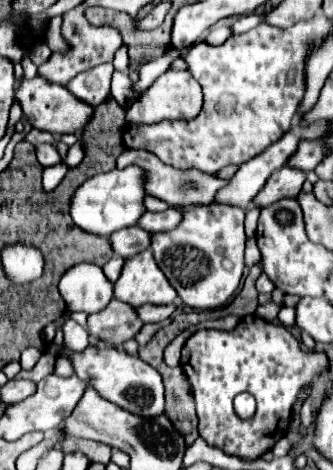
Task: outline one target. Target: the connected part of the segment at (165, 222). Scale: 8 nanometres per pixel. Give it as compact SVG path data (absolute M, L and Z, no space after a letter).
M168 208L164 212L156 212L156 214L154 212L144 212L136 226L146 230L146 232L156 234L156 232L164 232L164 230L176 228L176 224L180 224L180 220L182 220L182 212Z

